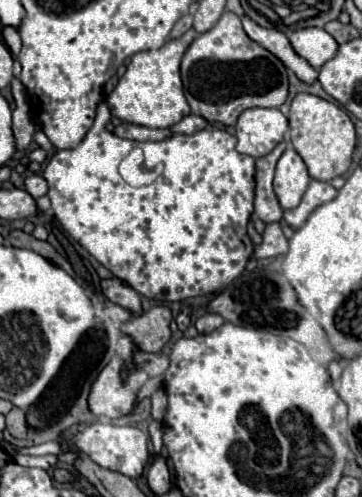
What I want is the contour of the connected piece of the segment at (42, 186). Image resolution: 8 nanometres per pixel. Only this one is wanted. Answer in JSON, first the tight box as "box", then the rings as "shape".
{"box":[25,175,47,199],"shape":[[[31,175],[27,181],[25,181],[25,187],[27,187],[27,191],[37,199],[37,197],[41,197],[41,195],[45,195],[47,193],[47,181],[43,179],[43,175]]]}

